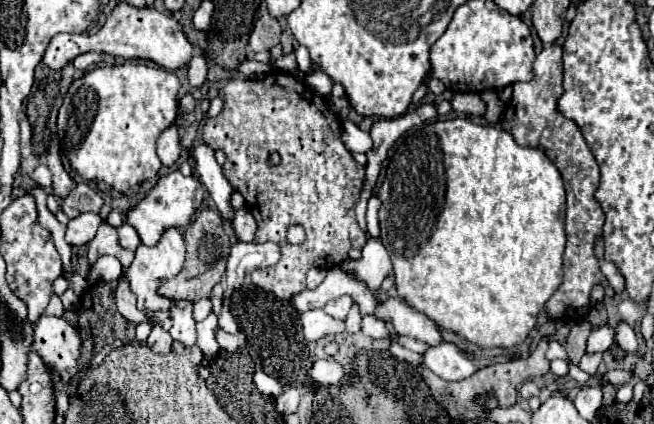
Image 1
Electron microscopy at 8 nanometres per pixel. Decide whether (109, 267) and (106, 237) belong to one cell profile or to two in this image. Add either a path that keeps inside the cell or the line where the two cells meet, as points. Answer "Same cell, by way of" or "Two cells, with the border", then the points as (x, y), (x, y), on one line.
Two cells, with the border (87, 273), (90, 272), (90, 267), (96, 263), (96, 259), (99, 259), (102, 255), (111, 255), (118, 258), (123, 268)

